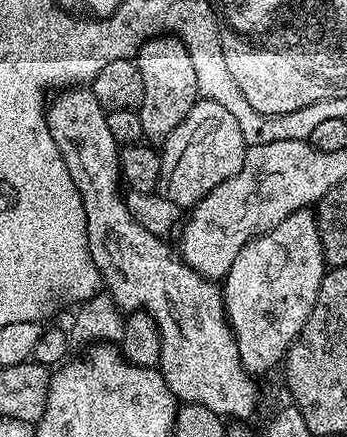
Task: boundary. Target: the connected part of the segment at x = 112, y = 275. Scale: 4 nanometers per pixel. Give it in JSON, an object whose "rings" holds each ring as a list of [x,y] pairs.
{"rings":[[[79,85],[59,90],[55,95],[58,96],[55,99],[53,96],[46,108],[48,133],[52,133],[52,141],[56,141],[64,157],[64,165],[68,165],[72,185],[76,185],[80,193],[86,218],[88,249],[105,290],[123,312],[143,310],[156,321],[160,333],[158,367],[175,399],[182,403],[204,405],[204,409],[212,409],[212,413],[223,417],[231,415],[229,418],[234,421],[249,420],[249,415],[258,407],[258,387],[254,384],[257,382],[240,361],[234,330],[230,328],[230,321],[226,317],[222,287],[215,280],[206,279],[196,273],[196,269],[192,269],[182,260],[181,254],[174,252],[173,255],[170,252],[170,247],[166,244],[169,242],[148,233],[148,229],[144,229],[144,225],[140,225],[140,221],[132,217],[122,184],[120,148],[108,129],[107,111],[102,108],[100,101],[96,101],[93,90],[89,86]]]}

